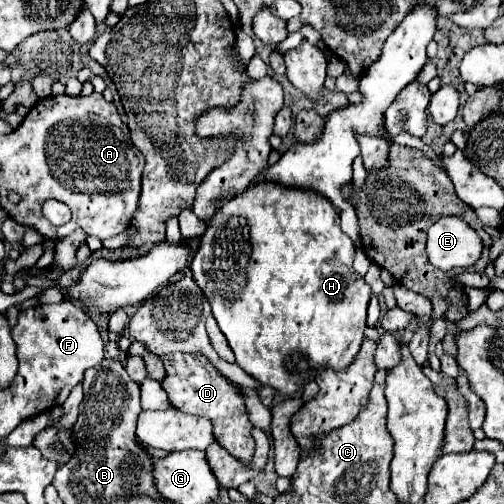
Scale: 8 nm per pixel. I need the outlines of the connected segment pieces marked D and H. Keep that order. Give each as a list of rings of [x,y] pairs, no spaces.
[[[175,352],[175,354],[163,356],[161,360],[163,360],[165,372],[167,372],[161,384],[163,384],[165,392],[169,394],[171,406],[185,414],[197,414],[197,416],[211,420],[215,442],[219,442],[239,462],[249,466],[251,458],[253,458],[255,442],[251,438],[251,422],[247,416],[241,388],[237,388],[225,376],[221,376],[219,370],[201,354]]]
[[[263,180],[221,204],[201,236],[191,272],[209,300],[237,364],[261,384],[275,388],[283,396],[293,396],[301,380],[309,380],[311,368],[331,366],[341,370],[359,352],[367,328],[371,288],[353,270],[353,258],[355,244],[341,232],[339,214],[327,196]]]

